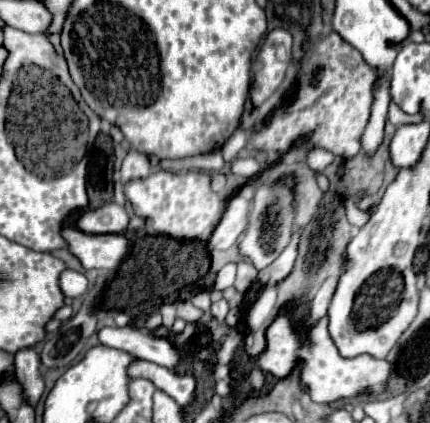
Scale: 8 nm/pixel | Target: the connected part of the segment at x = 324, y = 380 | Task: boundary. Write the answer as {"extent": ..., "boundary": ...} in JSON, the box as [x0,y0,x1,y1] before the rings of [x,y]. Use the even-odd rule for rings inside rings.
{"extent":[257,313,391,403],"boundary":[[[281,313],[267,329],[267,349],[259,355],[257,365],[265,373],[283,379],[299,363],[299,379],[309,389],[309,395],[315,403],[349,399],[359,393],[381,393],[387,387],[391,365],[385,359],[375,359],[371,355],[357,355],[355,359],[341,357],[333,339],[329,337],[327,323],[329,317],[321,317],[317,325],[301,331],[293,325],[289,313]]]}

